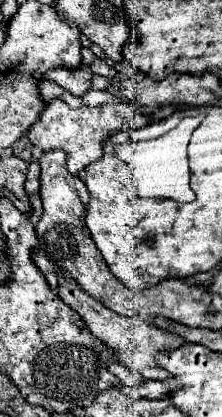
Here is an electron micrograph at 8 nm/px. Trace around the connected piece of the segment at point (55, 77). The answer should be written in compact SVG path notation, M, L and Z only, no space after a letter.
M82 65L80 69L74 71L64 71L64 69L52 69L46 73L46 79L58 83L66 91L70 91L76 97L82 97L92 89L92 71L90 67Z

